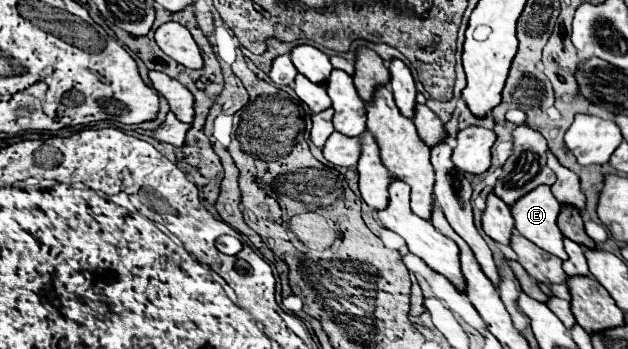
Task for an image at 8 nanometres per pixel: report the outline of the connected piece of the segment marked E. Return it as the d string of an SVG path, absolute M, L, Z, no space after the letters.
M547 185L535 187L531 193L523 195L521 201L515 201L515 205L511 205L515 229L537 247L565 261L567 253L563 249L563 235L557 227L559 209L561 205L559 201L555 201L555 195Z

